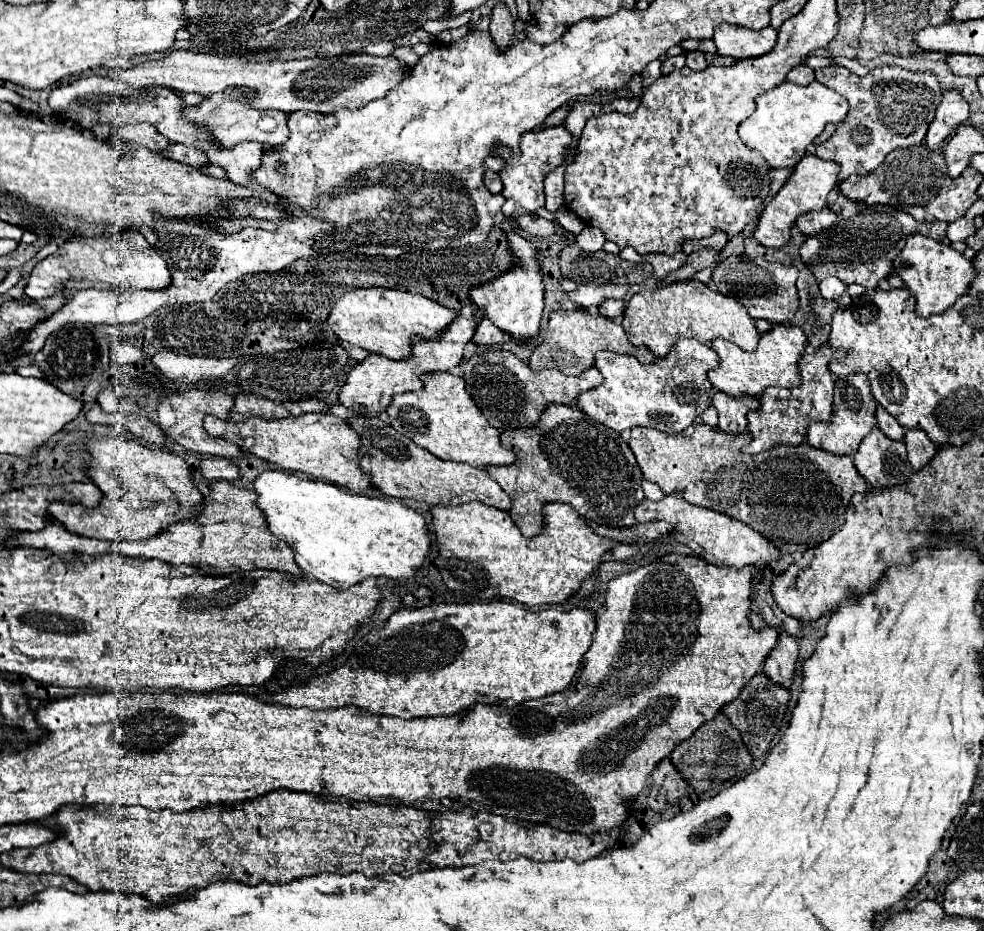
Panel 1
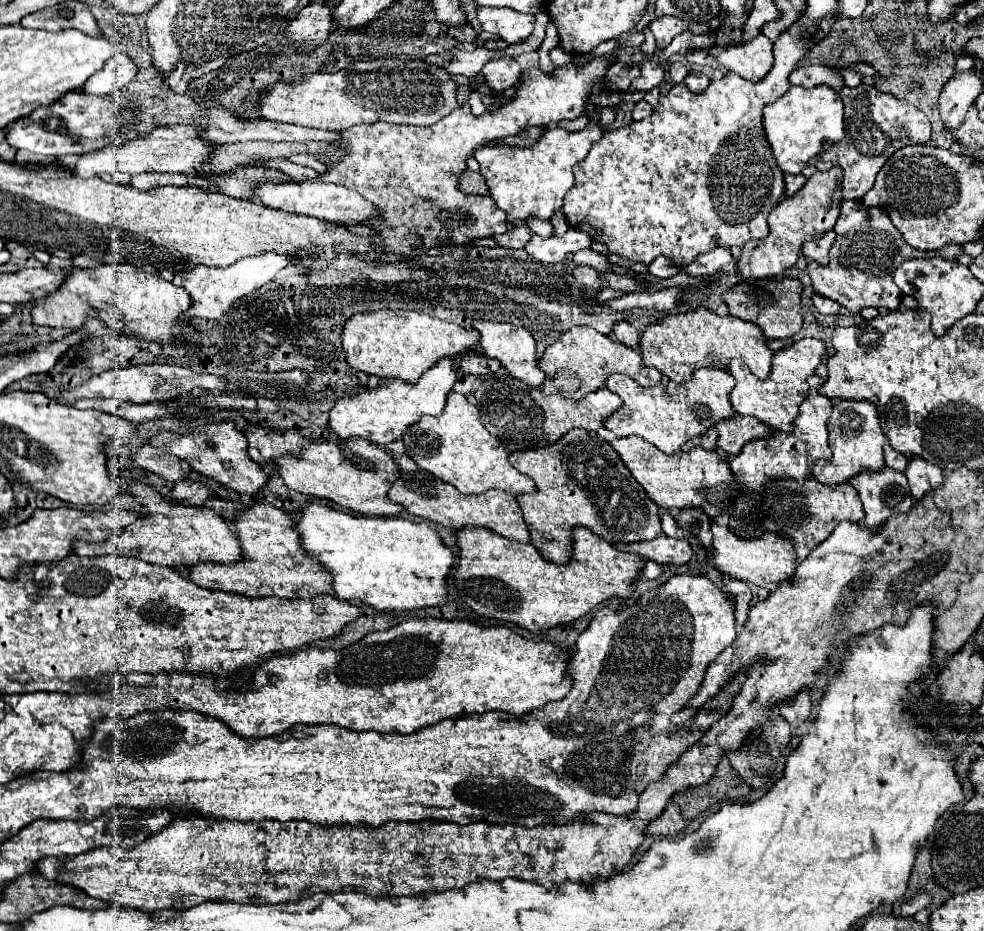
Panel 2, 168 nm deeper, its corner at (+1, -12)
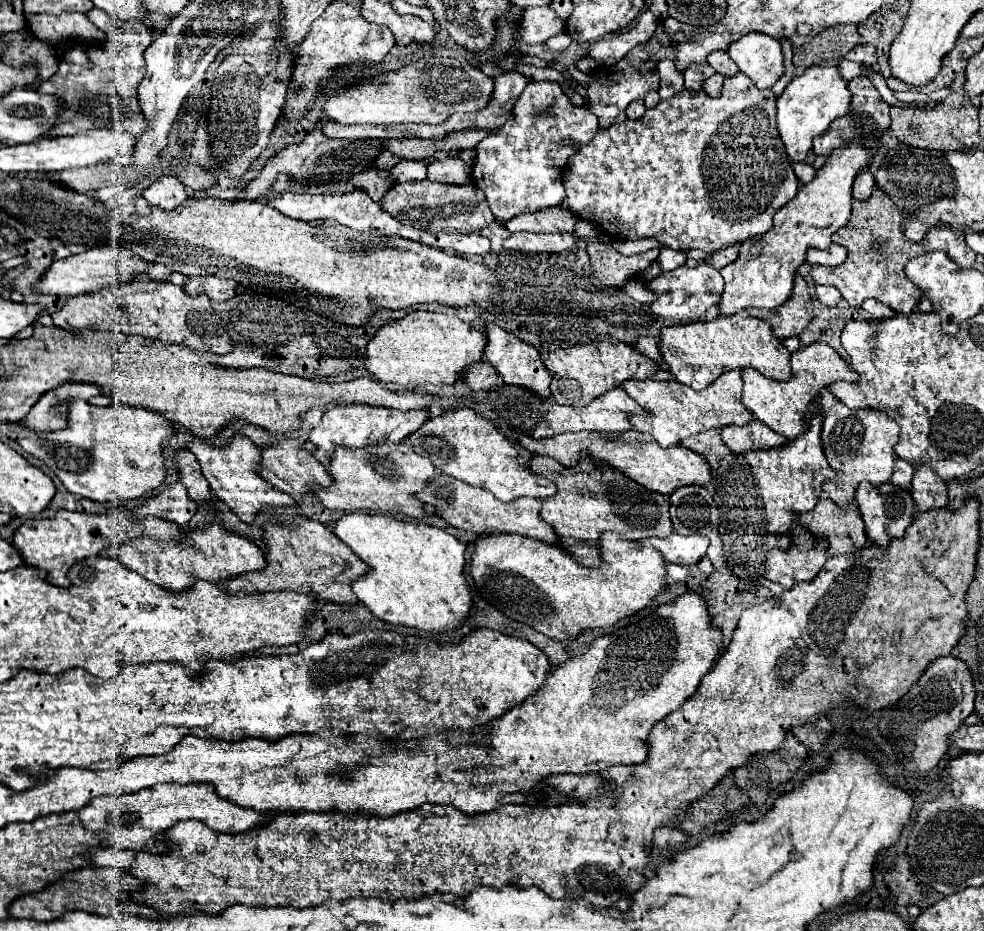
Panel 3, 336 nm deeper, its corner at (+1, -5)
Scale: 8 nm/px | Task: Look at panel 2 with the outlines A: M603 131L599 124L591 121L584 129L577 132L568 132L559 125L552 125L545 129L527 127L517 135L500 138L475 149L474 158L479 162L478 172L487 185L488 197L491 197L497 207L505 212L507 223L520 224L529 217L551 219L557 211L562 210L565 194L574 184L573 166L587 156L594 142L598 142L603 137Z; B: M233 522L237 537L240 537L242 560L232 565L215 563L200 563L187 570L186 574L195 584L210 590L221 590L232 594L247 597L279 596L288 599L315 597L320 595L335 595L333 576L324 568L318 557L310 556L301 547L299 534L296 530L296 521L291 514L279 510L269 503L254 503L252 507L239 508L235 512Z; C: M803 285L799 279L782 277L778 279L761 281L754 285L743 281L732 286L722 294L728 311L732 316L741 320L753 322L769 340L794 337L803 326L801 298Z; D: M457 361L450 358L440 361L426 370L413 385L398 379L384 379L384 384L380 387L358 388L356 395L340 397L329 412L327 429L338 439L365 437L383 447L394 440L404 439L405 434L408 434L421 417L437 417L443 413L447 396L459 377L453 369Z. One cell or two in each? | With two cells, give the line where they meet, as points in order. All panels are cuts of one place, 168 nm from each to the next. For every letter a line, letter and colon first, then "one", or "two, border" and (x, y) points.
A: two, border (544, 129), (531, 145), (491, 143)
B: one
C: one
D: one

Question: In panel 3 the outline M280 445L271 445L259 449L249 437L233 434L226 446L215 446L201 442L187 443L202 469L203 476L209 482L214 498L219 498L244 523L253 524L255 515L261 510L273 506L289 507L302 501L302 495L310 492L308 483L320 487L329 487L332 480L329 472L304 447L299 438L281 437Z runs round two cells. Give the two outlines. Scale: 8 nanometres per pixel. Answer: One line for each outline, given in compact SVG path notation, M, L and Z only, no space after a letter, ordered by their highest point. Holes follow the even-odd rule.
M233 434L226 446L190 442L187 443L187 450L197 458L214 498L223 501L228 509L231 509L246 524L253 524L255 515L261 510L268 510L273 506L289 507L296 503L292 495L277 490L271 483L260 477L257 468L261 462L261 451L246 435Z
M283 436L281 440L280 445L271 445L260 449L261 462L257 468L260 477L271 483L277 490L292 495L295 502L302 501L302 495L310 492L308 483L317 484L323 488L329 487L332 480L326 467L313 457L313 452L306 449L299 438Z

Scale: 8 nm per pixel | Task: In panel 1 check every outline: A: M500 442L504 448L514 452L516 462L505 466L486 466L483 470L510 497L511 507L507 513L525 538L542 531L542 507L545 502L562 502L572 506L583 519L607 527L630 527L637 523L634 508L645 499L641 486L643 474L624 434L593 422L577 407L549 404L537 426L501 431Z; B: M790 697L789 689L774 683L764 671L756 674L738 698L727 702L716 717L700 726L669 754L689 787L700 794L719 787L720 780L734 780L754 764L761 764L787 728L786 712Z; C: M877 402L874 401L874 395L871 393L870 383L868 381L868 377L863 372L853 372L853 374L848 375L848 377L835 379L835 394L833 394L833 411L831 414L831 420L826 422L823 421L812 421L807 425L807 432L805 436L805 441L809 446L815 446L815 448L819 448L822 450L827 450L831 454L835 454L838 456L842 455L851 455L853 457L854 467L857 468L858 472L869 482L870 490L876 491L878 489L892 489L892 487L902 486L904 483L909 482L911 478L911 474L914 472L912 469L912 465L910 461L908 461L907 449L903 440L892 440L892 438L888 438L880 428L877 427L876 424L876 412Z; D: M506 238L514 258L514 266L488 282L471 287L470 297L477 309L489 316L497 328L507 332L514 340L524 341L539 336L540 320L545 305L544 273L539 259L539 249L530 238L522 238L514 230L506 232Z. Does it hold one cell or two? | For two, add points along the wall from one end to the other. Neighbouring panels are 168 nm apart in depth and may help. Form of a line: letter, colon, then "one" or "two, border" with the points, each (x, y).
A: one
B: two, border (721, 710), (741, 733), (742, 741), (754, 763)
C: two, border (876, 427), (859, 442), (852, 456)
D: one

